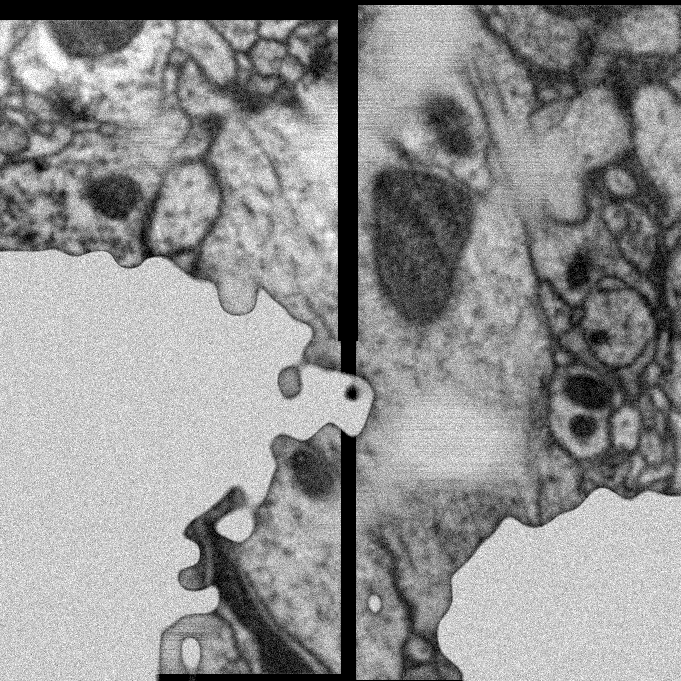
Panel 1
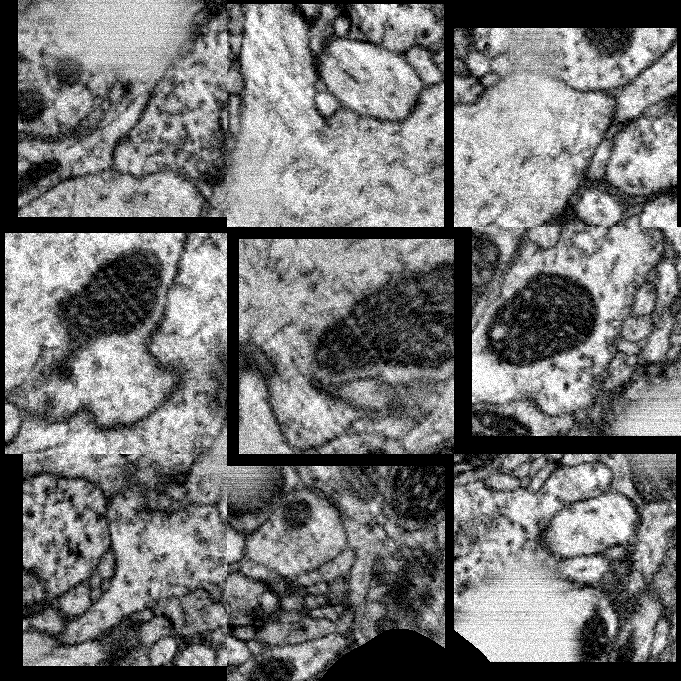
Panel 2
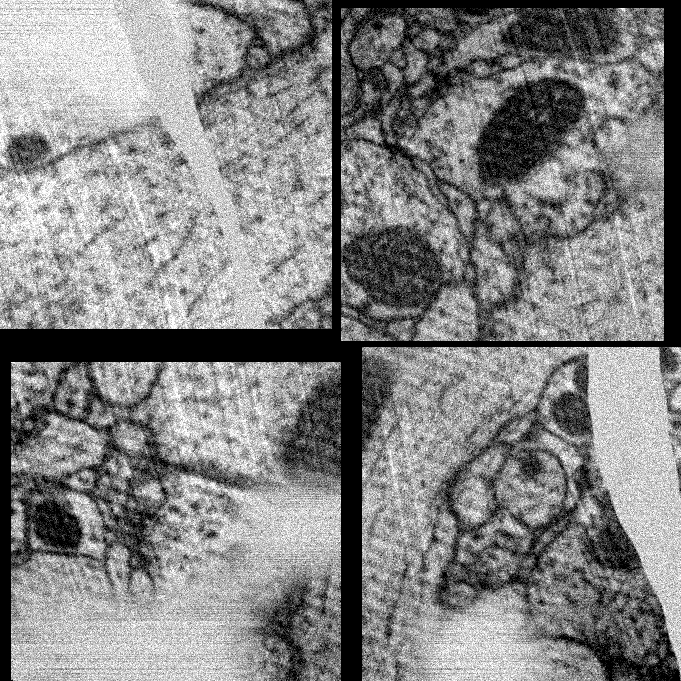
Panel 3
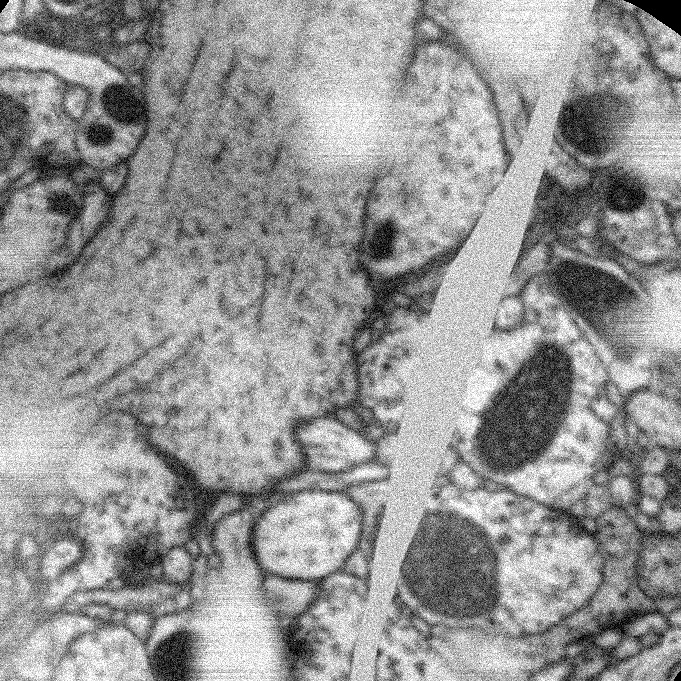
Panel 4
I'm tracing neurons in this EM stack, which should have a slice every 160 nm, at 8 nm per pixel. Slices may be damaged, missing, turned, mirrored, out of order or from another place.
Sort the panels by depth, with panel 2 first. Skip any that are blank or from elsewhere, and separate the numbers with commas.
2, 1, 3, 4

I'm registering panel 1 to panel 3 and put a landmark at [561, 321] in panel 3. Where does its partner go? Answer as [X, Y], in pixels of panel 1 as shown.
[282, 277]

